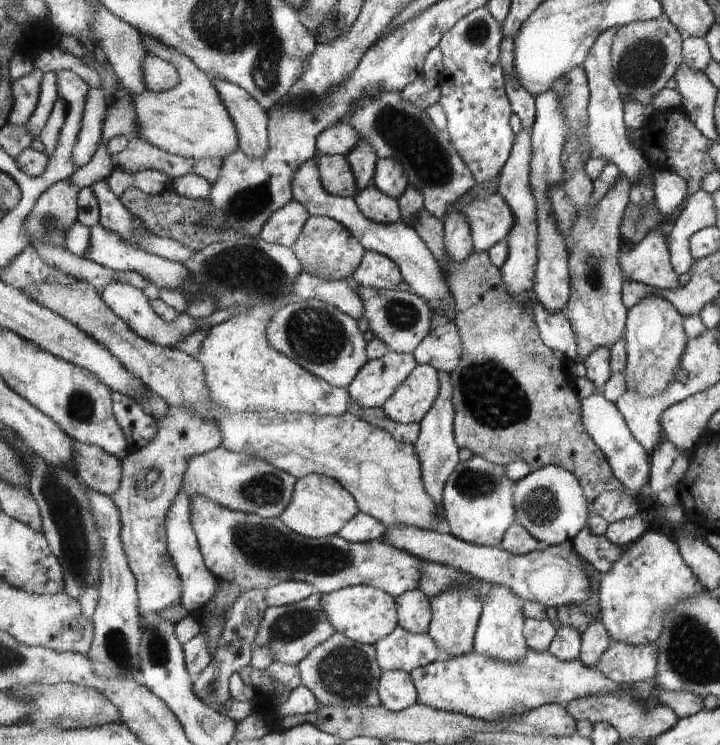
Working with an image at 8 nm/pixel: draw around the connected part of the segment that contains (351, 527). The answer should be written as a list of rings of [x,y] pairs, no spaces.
[[[360,512],[345,528],[339,536],[353,543],[366,543],[383,539],[388,533],[389,527],[379,522],[373,515]]]

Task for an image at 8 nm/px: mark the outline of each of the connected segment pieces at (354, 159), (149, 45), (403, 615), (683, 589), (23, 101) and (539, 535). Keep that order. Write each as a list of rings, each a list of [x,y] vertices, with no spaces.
[[[362,139],[346,157],[352,163],[353,172],[356,175],[357,186],[360,187],[360,191],[374,184],[376,162],[379,158],[377,150],[371,146],[371,142]]]
[[[149,34],[142,36],[145,50],[173,63],[181,76],[181,84],[170,91],[157,92],[148,89],[145,94],[132,94],[139,128],[141,128],[139,132],[143,139],[147,138],[147,141],[165,152],[195,160],[211,160],[211,158],[225,160],[231,154],[239,152],[240,131],[237,130],[224,99],[213,86],[209,75],[181,50],[165,46],[163,42],[155,40]]]
[[[412,590],[396,598],[399,626],[413,634],[429,634],[433,620],[431,599],[421,590]]]
[[[649,527],[635,542],[625,547],[621,558],[611,566],[611,570],[601,577],[600,607],[601,622],[613,642],[629,643],[629,646],[655,644],[665,626],[665,612],[677,602],[703,592],[703,587],[689,567],[683,562],[677,546],[665,531]]]
[[[35,68],[25,78],[13,81],[13,96],[15,96],[15,100],[8,124],[23,126],[23,124],[29,122],[40,101],[43,78],[45,78],[45,72]]]
[[[545,466],[537,472],[531,472],[516,482],[513,490],[516,495],[517,522],[525,526],[537,540],[551,546],[572,541],[583,530],[591,514],[580,479],[562,466]]]

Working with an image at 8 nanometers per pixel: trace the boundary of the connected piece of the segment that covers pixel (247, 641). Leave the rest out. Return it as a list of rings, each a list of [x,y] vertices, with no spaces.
[[[265,589],[247,590],[245,594],[239,596],[239,600],[233,602],[233,606],[227,612],[228,621],[225,623],[217,652],[213,655],[209,666],[193,679],[193,690],[196,690],[199,698],[211,701],[216,707],[226,705],[232,700],[231,676],[240,673],[243,668],[252,664],[254,644],[267,608],[269,608],[269,604],[267,604]]]

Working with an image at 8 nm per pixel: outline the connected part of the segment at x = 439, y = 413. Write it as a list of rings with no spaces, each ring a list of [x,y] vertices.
[[[440,372],[440,397],[435,401],[435,406],[429,410],[429,414],[420,422],[421,434],[419,440],[414,444],[417,456],[421,460],[421,468],[424,471],[424,484],[428,488],[429,494],[441,504],[441,522],[436,531],[440,533],[451,534],[451,526],[447,522],[444,507],[444,488],[447,485],[448,478],[452,476],[453,470],[461,464],[460,446],[456,441],[456,431],[454,422],[456,421],[456,408],[453,404],[453,382],[452,374],[449,372]]]

